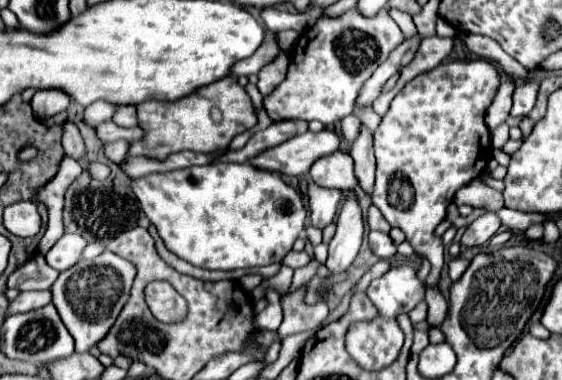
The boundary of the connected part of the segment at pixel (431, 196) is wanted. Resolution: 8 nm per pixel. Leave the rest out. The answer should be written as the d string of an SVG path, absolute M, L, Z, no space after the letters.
M447 61L431 71L417 75L409 81L391 101L387 115L381 119L373 133L373 147L377 157L377 181L373 191L373 205L385 215L391 227L399 227L415 251L431 263L427 287L439 289L443 269L443 243L433 235L435 227L445 219L447 207L457 189L479 177L491 159L491 137L485 125L485 113L501 85L501 73L493 61Z

